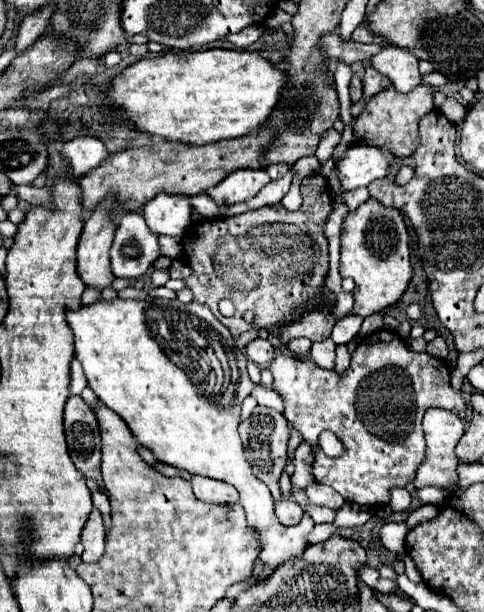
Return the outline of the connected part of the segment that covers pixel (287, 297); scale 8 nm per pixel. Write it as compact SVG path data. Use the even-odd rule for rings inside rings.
M309 175L301 181L301 195L303 195L303 205L297 211L287 211L279 203L277 205L267 205L255 211L245 211L235 217L227 219L217 219L217 221L201 221L191 227L191 231L183 237L183 251L187 257L187 263L193 267L193 275L187 279L187 287L193 291L193 301L207 305L213 315L229 327L231 335L237 337L243 331L259 331L267 329L269 333L275 333L279 327L289 323L291 319L299 319L305 311L323 305L323 285L325 277L329 271L329 253L327 253L327 237L323 233L325 221L329 213L333 211L333 195L327 179L323 175ZM227 235L233 235L237 241L237 251L231 247L225 247L223 241ZM205 273L211 279L211 289L205 289L199 283L199 275ZM221 299L231 299L237 313L233 317L223 317L219 313L217 303ZM253 311L255 319L253 323L245 321L245 313Z

